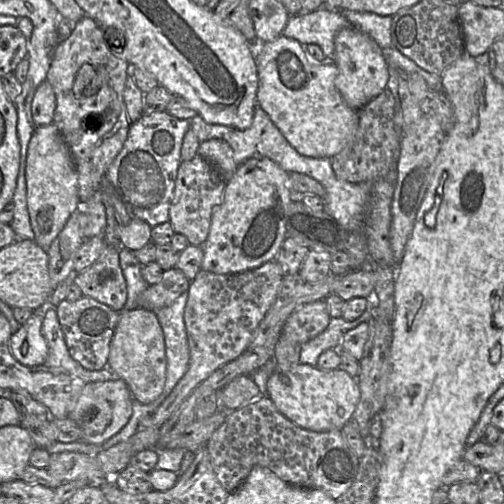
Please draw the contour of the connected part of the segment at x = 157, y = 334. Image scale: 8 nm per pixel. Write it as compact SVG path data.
M136 308L120 312L110 344L107 367L126 382L132 397L140 403L149 404L160 396L166 382L165 341L153 311Z

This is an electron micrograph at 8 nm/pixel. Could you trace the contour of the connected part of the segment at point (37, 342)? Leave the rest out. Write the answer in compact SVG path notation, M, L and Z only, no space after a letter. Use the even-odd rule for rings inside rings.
M46 301L33 310L32 316L10 338L10 351L13 357L24 366L42 366L47 359L48 346L41 328L45 313L51 306L50 301Z

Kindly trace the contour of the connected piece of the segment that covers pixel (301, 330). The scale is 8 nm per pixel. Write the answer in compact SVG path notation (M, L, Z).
M317 300L295 310L285 322L280 336L284 334L287 339L302 345L323 332L330 320L326 301Z

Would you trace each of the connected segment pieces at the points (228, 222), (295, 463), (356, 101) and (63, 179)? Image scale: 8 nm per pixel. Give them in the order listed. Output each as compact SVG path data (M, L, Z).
M251 158L238 165L234 175L226 183L221 204L213 212L209 235L202 246L204 258L201 269L215 274L235 274L275 260L287 237L286 223L291 202L289 173L277 163L269 158Z
M265 395L231 411L223 424L213 432L205 448L218 481L228 493L235 491L248 477L251 469L258 465L270 469L288 484L320 489L336 500L351 486L359 469L359 458L345 442L341 430L315 432L303 429L281 414Z
M350 26L337 33L333 62L338 69L336 88L351 109L360 111L387 89L390 74L383 49L361 30Z
M54 123L36 126L28 145L25 169L27 207L34 241L47 252L53 240L77 210L78 174L68 145Z

